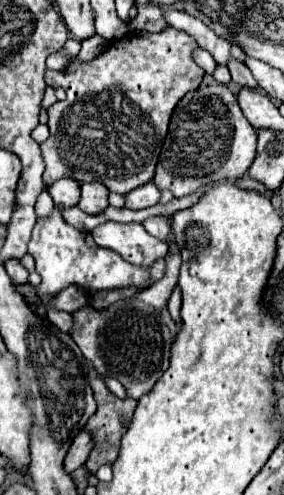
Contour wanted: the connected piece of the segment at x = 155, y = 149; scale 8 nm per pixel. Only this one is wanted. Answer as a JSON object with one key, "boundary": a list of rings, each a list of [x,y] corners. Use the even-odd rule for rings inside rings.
{"boundary":[[[172,26],[156,34],[130,32],[72,74],[48,70],[48,86],[62,86],[66,98],[48,108],[50,138],[40,146],[46,164],[44,184],[74,178],[80,184],[100,182],[110,192],[126,194],[150,182],[172,110],[202,82],[204,70],[192,58],[196,46],[186,32]]]}

